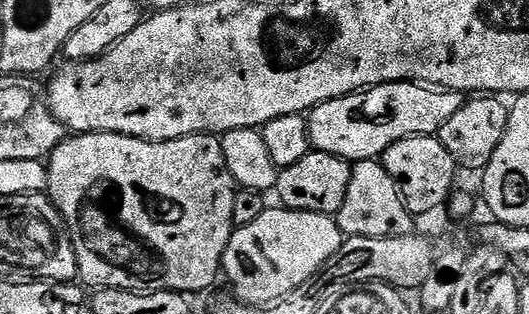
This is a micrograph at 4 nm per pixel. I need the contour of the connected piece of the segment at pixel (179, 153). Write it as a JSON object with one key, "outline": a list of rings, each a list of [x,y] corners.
{"outline":[[[88,131],[86,133],[75,133],[70,137],[64,138],[61,145],[57,145],[57,149],[46,160],[47,165],[47,190],[51,204],[61,213],[61,217],[67,223],[67,231],[71,234],[73,241],[73,249],[77,253],[77,265],[79,266],[79,279],[82,280],[88,288],[91,289],[114,289],[117,291],[133,291],[136,293],[147,293],[150,291],[174,291],[176,293],[188,293],[187,291],[203,291],[206,287],[211,287],[215,283],[215,278],[220,278],[221,268],[223,266],[223,254],[231,240],[231,232],[233,230],[233,197],[237,190],[235,178],[229,173],[229,169],[225,165],[225,157],[223,156],[222,142],[216,136],[210,133],[201,135],[186,135],[180,139],[166,139],[164,143],[150,143],[147,139],[138,139],[137,137],[129,137],[128,135],[118,135],[117,133],[105,133],[104,131]]]}

